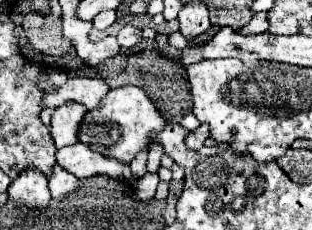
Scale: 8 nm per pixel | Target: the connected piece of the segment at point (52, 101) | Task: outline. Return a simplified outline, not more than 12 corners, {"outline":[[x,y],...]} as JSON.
{"outline":[[69,78],[45,94],[45,106],[79,102],[95,110],[109,86],[99,78]]}

